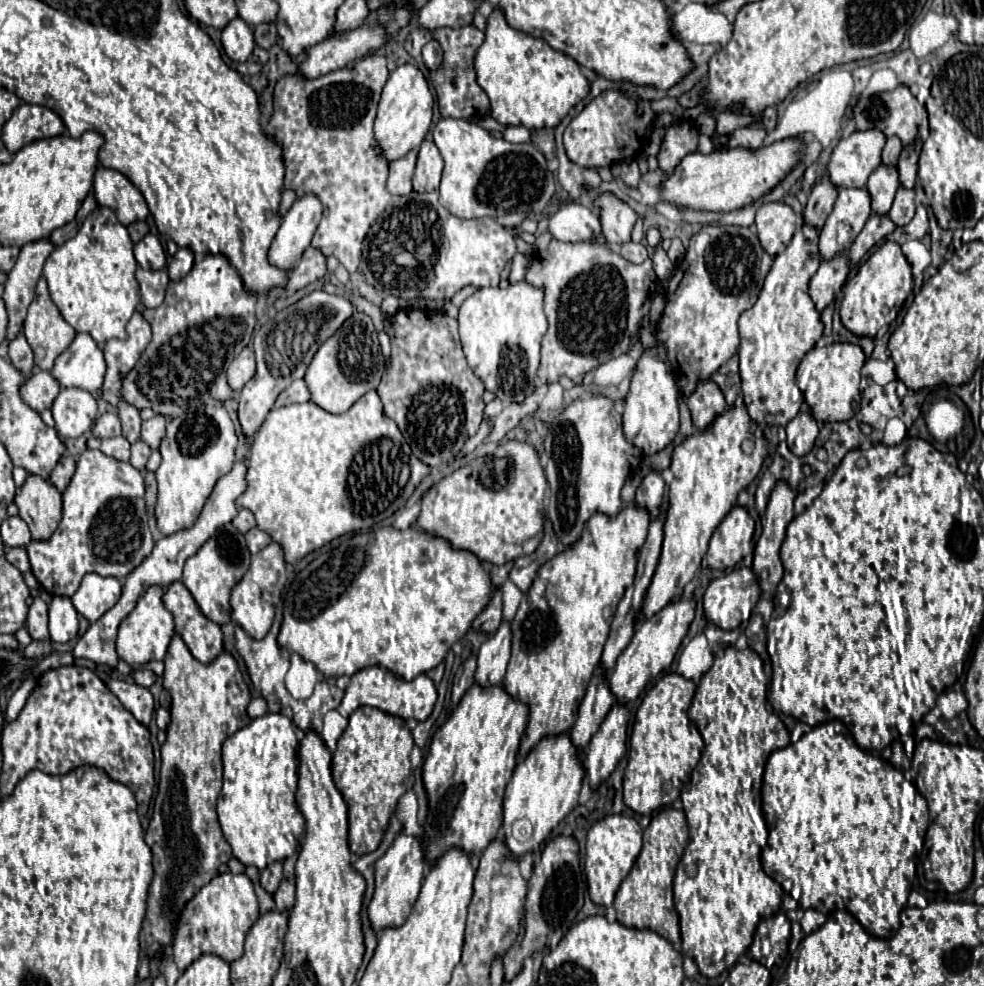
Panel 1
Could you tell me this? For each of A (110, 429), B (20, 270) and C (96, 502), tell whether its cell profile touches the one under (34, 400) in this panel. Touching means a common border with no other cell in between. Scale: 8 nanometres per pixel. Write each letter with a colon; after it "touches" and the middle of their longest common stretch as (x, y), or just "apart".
A: apart
B: apart
C: apart

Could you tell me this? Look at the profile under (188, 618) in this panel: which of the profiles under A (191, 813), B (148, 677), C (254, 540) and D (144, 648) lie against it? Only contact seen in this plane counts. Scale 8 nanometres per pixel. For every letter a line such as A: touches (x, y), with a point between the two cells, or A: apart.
A: touches (191, 652)
B: apart
C: apart
D: touches (168, 610)

